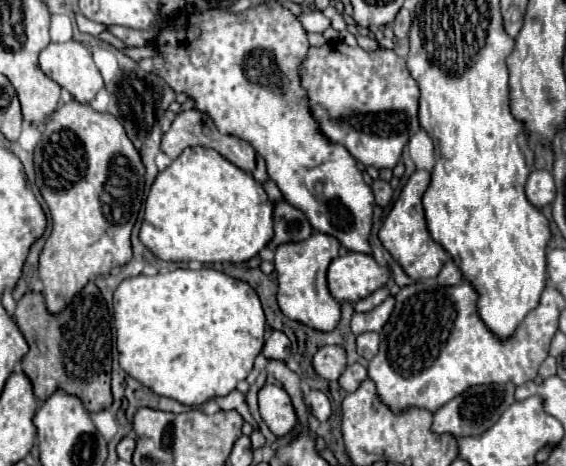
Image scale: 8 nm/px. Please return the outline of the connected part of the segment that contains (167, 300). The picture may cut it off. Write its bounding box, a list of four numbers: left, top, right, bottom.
[113,268,265,406]

